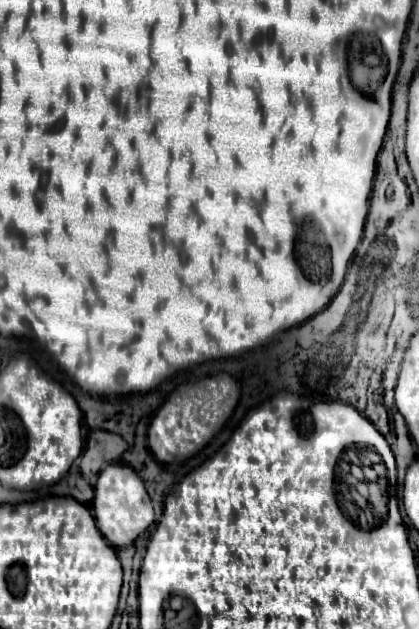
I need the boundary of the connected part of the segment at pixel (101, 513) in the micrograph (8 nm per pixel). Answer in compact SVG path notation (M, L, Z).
M108 464L100 472L98 482L94 486L92 508L98 530L114 548L130 546L154 522L154 510L146 486L142 478L136 474L136 470L126 464Z

